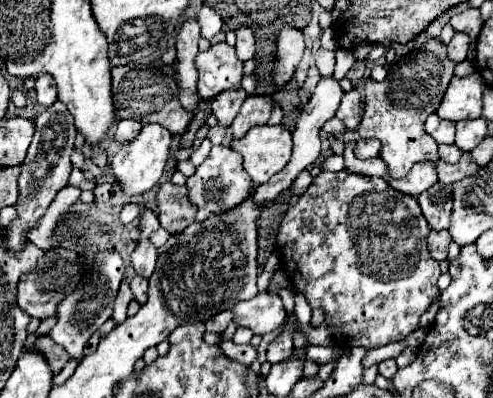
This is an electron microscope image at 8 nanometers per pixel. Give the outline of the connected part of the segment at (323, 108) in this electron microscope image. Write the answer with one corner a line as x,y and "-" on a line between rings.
321,77
321,79
319,79
315,91
313,91
309,103
305,105
305,109
301,111
299,121
297,121
297,127
295,127
295,131
293,131
293,155
291,155
291,161
285,165
285,169
283,169
279,175
271,177
271,181
267,181
267,183
263,183
263,185
257,187
255,199
259,201
259,205
265,205
267,201
275,199
281,191
289,189
291,183
293,183
293,179
295,179
305,167
309,167
309,165
319,157
319,153
321,153
319,129
323,127
325,121
329,121
331,117
335,117
335,109
339,107
341,97
343,97
343,89
341,89
341,85
339,85
339,81
337,81
335,77

